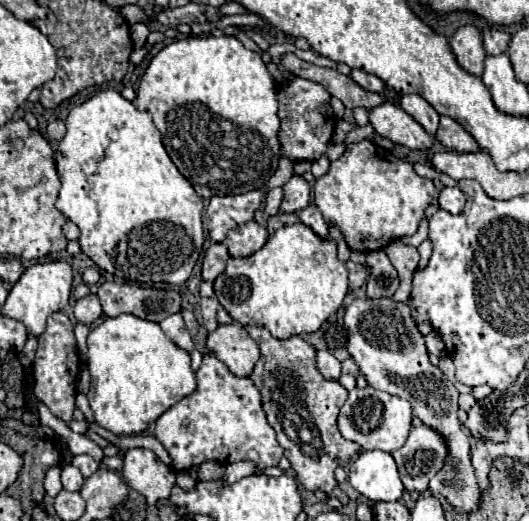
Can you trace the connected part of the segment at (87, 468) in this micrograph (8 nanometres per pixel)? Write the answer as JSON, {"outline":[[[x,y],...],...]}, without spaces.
{"outline":[[[82,454],[82,456],[74,456],[74,458],[72,458],[72,464],[84,474],[84,478],[92,476],[92,474],[98,470],[98,466],[100,466],[92,456],[86,456],[86,454]]]}

